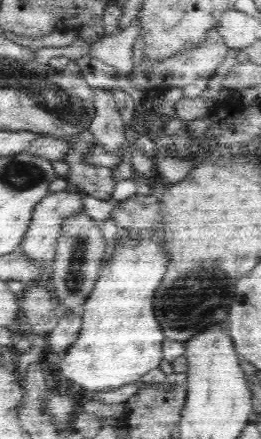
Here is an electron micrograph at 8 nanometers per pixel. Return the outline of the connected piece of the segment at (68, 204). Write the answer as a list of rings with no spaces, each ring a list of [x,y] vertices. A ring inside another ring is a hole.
[[[67,186],[62,191],[51,193],[42,198],[33,210],[29,228],[27,228],[25,236],[23,236],[23,242],[20,244],[21,251],[23,251],[25,257],[33,259],[35,265],[39,265],[48,273],[51,268],[51,262],[56,255],[57,240],[59,234],[61,234],[63,220],[66,220],[67,216],[79,214],[83,210],[83,198],[81,193],[77,193],[77,188],[69,191]]]

